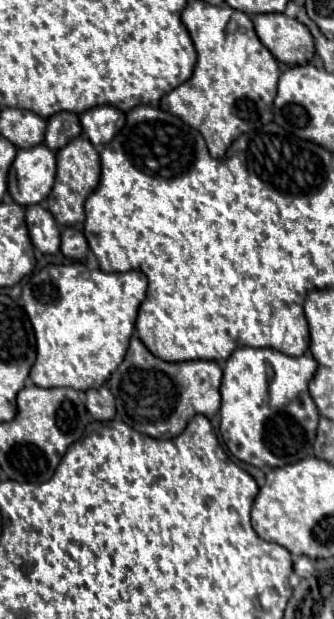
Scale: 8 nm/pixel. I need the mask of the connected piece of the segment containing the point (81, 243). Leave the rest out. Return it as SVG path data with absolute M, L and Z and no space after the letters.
M67 226L61 232L61 252L67 258L73 260L83 260L87 254L87 240L83 236L83 232L75 226Z

